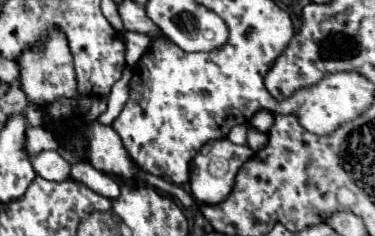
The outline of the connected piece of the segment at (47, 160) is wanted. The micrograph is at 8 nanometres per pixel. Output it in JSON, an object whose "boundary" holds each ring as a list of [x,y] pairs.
{"boundary":[[[40,152],[32,158],[32,168],[38,176],[50,182],[64,182],[70,178],[70,162],[66,162],[58,152]]]}

